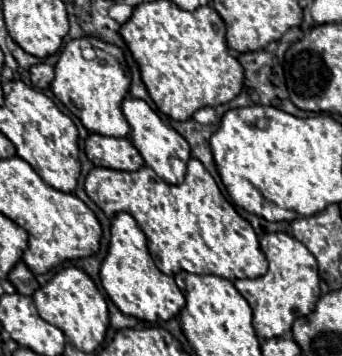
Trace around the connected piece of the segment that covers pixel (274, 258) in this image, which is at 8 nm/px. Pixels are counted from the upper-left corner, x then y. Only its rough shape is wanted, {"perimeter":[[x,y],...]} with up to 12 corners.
{"perimeter":[[288,233],[260,237],[268,271],[234,281],[258,339],[290,331],[320,297],[314,255]]}

